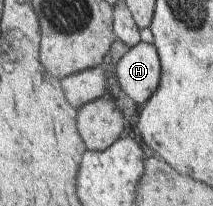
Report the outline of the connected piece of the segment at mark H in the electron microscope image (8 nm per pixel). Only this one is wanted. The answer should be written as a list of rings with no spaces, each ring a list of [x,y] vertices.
[[[139,42],[130,47],[116,64],[115,75],[117,77],[113,80],[113,90],[121,90],[136,104],[143,105],[157,91],[161,81],[161,61],[154,44]]]

